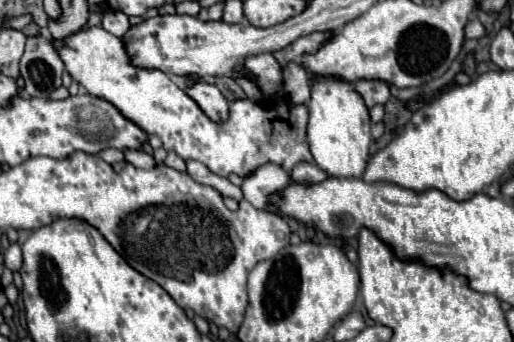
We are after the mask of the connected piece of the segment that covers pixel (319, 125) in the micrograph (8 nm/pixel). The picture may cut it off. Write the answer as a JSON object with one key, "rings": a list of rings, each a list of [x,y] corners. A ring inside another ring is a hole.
{"rings":[[[314,77],[312,79],[312,97],[308,101],[308,111],[310,111],[310,119],[308,119],[308,145],[312,151],[314,161],[318,163],[320,169],[324,169],[328,175],[332,177],[362,177],[364,169],[366,169],[366,161],[368,161],[368,149],[370,149],[370,115],[368,115],[368,107],[362,99],[362,95],[354,89],[352,83],[336,79],[336,77]]]}

